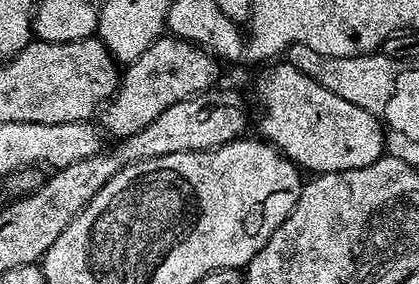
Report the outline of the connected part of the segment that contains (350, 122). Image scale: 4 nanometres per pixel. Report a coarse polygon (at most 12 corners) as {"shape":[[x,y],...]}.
{"shape":[[289,63],[258,77],[258,129],[299,169],[384,156],[369,113]]}

